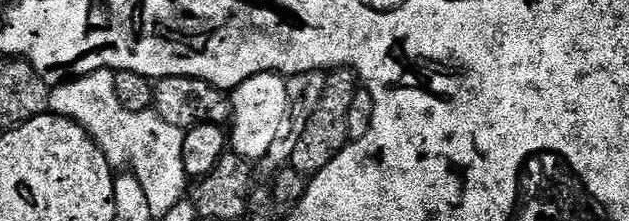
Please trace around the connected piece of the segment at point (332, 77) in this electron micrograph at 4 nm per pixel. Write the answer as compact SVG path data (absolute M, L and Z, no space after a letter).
M339 67L331 70L326 77L324 93L320 93L320 105L316 105L316 113L308 121L298 138L296 149L292 153L289 166L298 170L301 175L313 177L343 151L347 143L351 142L348 133L348 112L352 110L352 101L356 101L356 93L360 89L360 80L349 67Z

